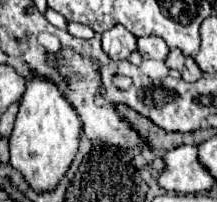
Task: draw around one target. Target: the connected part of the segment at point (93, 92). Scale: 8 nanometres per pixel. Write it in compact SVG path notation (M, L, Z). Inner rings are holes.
M61 48L57 52L49 52L47 60L63 76L63 82L65 82L63 96L75 108L75 112L77 112L77 116L79 116L79 120L83 124L83 132L85 132L85 136L89 140L101 140L105 144L123 148L125 152L129 152L131 164L137 170L155 170L159 174L161 168L165 168L165 162L163 162L161 156L155 156L153 162L149 162L145 158L143 150L151 148L151 146L147 144L147 140L125 118L121 118L121 114L115 110L115 104L105 104L105 106L97 104L97 98L101 98L105 94L105 90L101 86L101 68L103 68L103 64L99 60L89 60L89 58L81 56L79 52L71 50L71 48Z

